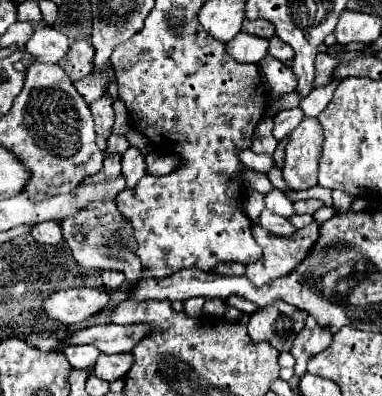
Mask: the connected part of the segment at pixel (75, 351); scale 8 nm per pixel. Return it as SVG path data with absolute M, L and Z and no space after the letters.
M69 346L63 350L69 364L77 370L93 370L97 356L101 354L95 346Z

